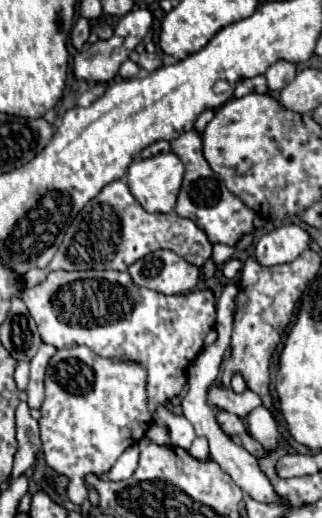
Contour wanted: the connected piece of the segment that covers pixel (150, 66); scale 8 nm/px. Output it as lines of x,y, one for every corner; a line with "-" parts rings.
141,52
139,54
139,58
137,58
137,64
141,66
141,68
145,68
145,70
155,70
155,68
159,68
163,62
161,62
161,58
159,58
159,54
149,54
149,52

